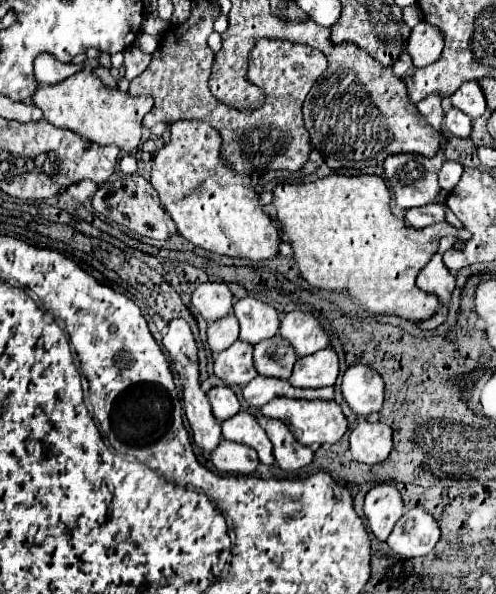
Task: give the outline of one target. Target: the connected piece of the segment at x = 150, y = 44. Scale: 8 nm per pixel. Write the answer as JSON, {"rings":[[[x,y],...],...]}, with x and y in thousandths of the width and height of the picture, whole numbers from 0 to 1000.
{"rings":[[[284,54],[284,57],[276,61],[276,67],[272,67],[272,77],[284,81],[288,88],[304,91],[304,88],[313,88],[313,81],[317,81],[317,64],[304,61],[304,57],[288,57],[288,54]]]}

